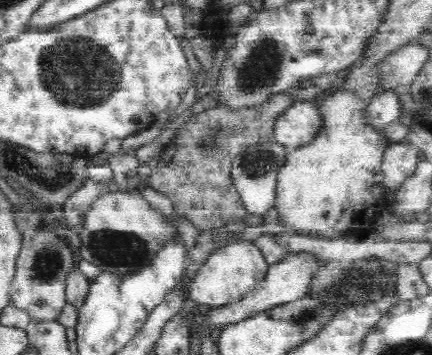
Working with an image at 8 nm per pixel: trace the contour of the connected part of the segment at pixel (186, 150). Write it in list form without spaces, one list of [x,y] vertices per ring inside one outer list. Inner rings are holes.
[[[278,94],[260,106],[240,110],[229,110],[227,106],[218,106],[218,108],[191,115],[188,121],[178,128],[170,142],[164,146],[157,167],[150,172],[148,183],[142,185],[150,186],[156,191],[164,193],[171,200],[173,206],[180,209],[180,214],[200,231],[220,229],[229,222],[243,221],[248,212],[243,208],[231,179],[233,160],[239,152],[246,151],[260,142],[272,140],[276,120],[292,104],[295,104],[292,96]]]

